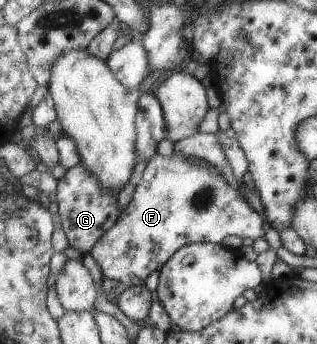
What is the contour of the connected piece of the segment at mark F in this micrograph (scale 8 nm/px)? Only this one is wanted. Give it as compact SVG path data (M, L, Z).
M158 153L149 161L131 203L121 214L121 219L101 238L93 248L92 255L102 267L104 277L127 287L135 287L146 285L147 279L157 269L161 271L175 253L186 245L200 242L221 244L227 237L251 237L255 240L265 237L265 233L267 231L263 217L241 195L241 191L229 183L229 179L221 173L221 167L197 167L193 163L193 157L188 157L185 153L172 156Z

